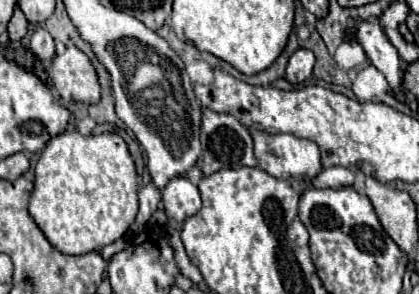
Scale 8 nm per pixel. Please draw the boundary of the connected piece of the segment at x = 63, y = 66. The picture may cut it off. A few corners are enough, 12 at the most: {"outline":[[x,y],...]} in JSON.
{"outline":[[75,46],[49,74],[65,102],[99,100],[95,68]]}

